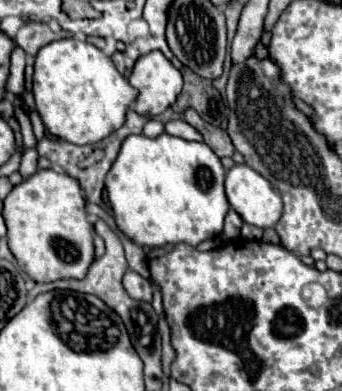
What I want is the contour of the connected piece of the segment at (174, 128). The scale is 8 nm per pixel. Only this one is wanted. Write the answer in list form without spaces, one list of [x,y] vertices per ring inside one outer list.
[[[171,120],[171,122],[167,122],[165,124],[165,132],[171,134],[171,136],[185,138],[185,140],[203,140],[201,134],[191,124],[187,124],[185,120]]]

